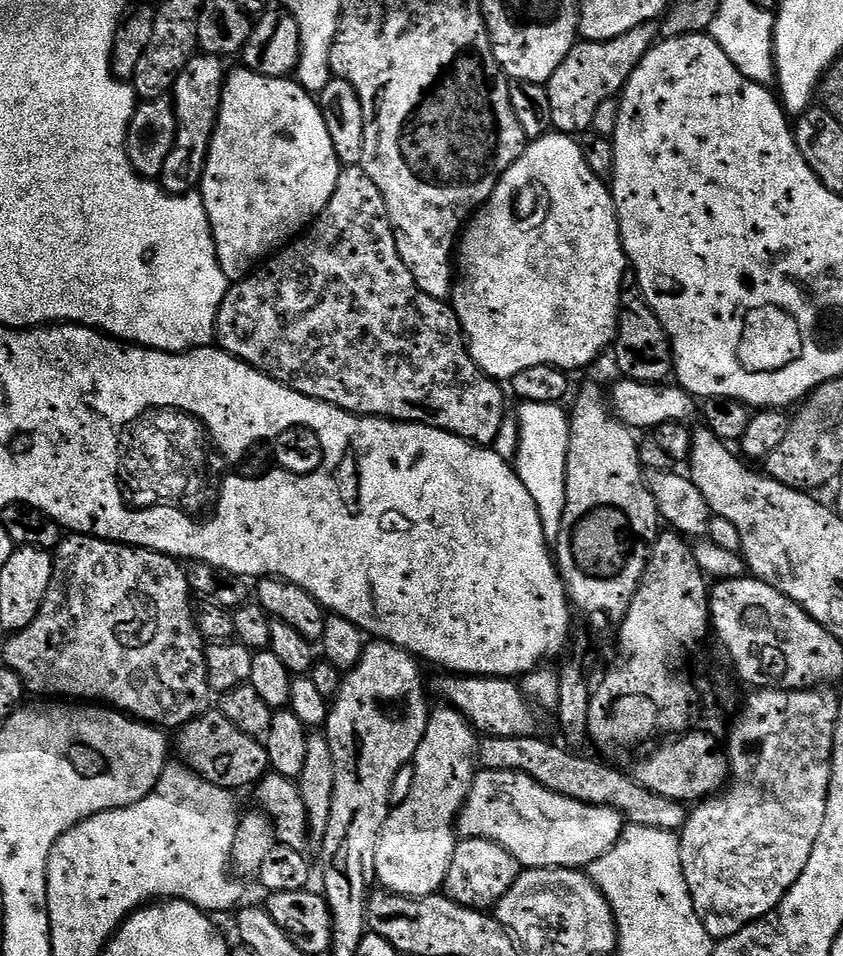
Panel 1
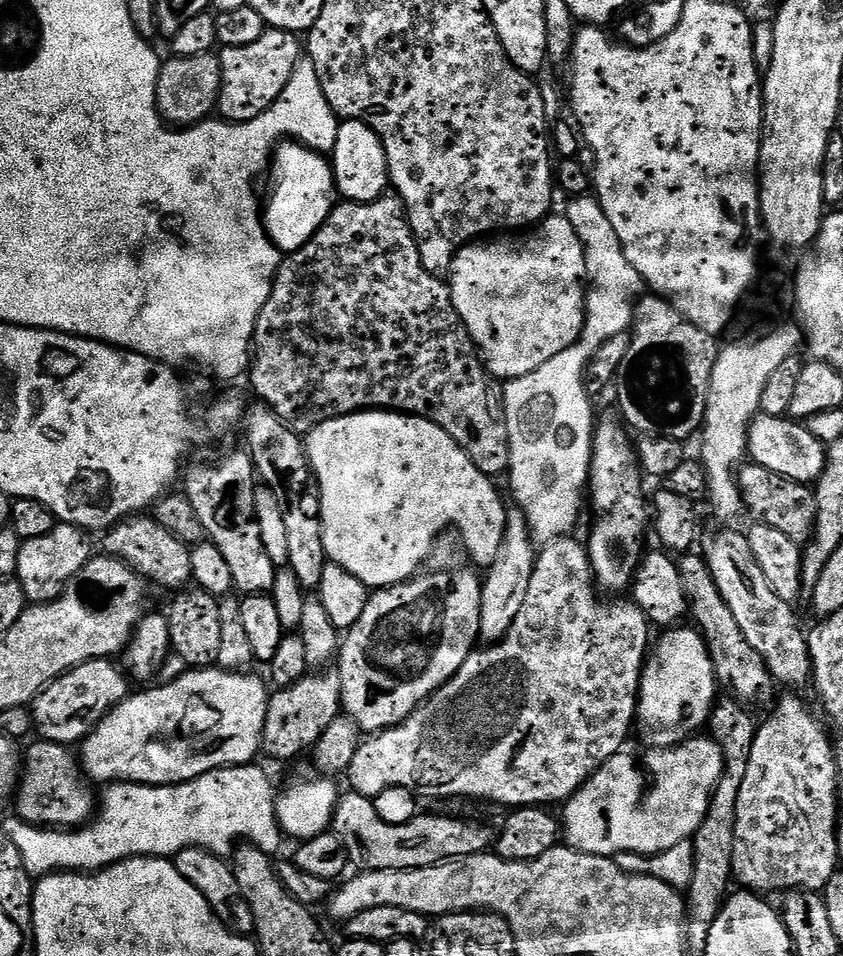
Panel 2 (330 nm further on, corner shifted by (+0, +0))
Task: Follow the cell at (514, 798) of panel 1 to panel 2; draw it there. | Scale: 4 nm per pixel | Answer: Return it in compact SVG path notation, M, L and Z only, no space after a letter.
M697 734L675 748L653 748L645 753L644 768L648 771L645 788L639 762L621 750L563 805L562 836L567 847L609 858L622 852L654 856L696 835L708 813L712 791L724 772L722 750L707 735Z

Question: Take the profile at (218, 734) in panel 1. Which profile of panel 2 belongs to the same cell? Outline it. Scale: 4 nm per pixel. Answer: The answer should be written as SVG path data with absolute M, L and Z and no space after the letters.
M332 670L309 674L288 688L273 691L268 697L263 751L269 752L276 760L292 760L307 748L308 751L315 749L326 726L330 726L330 722L334 722L341 712L340 677Z

